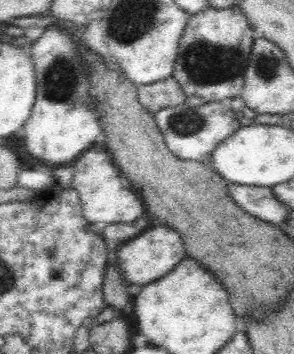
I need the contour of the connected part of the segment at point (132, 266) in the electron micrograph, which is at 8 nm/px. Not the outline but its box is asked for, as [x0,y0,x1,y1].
[115,224,186,287]

